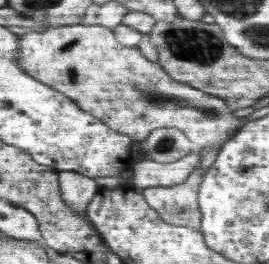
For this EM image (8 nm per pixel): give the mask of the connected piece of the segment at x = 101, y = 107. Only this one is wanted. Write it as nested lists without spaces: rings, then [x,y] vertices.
[[[76,24],[42,32],[30,31],[19,38],[16,63],[34,79],[66,94],[78,107],[102,120],[110,129],[129,135],[133,140],[144,140],[155,129],[173,127],[182,130],[195,150],[199,151],[227,141],[247,123],[245,117],[234,116],[225,99],[208,95],[190,84],[177,82],[160,67],[160,63],[150,63],[137,46],[128,47],[118,43],[109,27]]]

